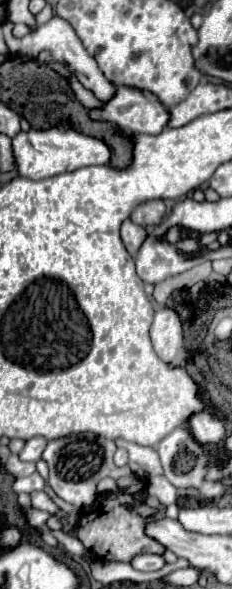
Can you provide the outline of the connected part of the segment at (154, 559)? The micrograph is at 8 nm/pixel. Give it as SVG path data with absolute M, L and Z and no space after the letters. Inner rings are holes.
M135 555L135 559L131 559L131 565L133 569L137 571L157 571L165 565L165 559L161 555Z

